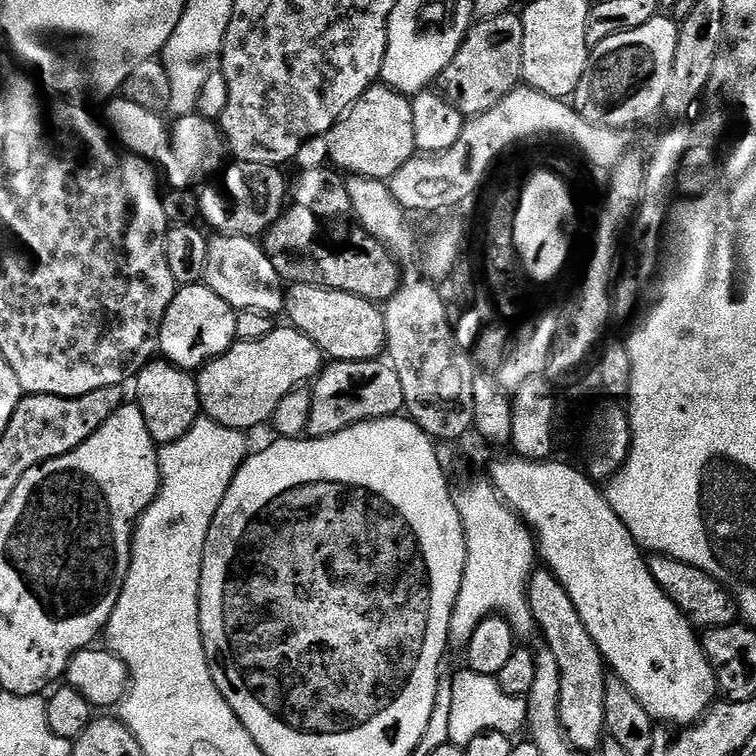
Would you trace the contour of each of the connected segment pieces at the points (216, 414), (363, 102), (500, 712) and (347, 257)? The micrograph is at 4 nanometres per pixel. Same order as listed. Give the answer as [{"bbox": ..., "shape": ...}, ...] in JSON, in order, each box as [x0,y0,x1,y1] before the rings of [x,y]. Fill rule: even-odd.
[{"bbox":[196,326,326,433],"shape":[[[291,326],[283,327],[273,327],[266,338],[236,340],[220,356],[198,369],[196,389],[200,411],[207,419],[247,433],[248,428],[267,425],[286,394],[315,381],[326,363],[324,353],[306,334]]]},{"bbox":[326,86,417,181],"shape":[[[387,86],[367,88],[358,102],[350,105],[344,117],[326,133],[328,160],[341,173],[391,181],[392,175],[417,155],[413,124],[409,97],[393,92]]]},{"bbox":[448,668,527,747],"shape":[[[469,668],[451,677],[451,698],[448,741],[464,747],[482,732],[517,735],[517,731],[527,725],[527,699],[521,696],[506,695],[498,686],[495,677],[479,675]]]},{"bbox":[266,206,398,302],"shape":[[[295,206],[281,211],[280,217],[272,223],[266,233],[266,253],[274,264],[274,270],[285,281],[293,284],[313,284],[319,288],[333,288],[350,294],[358,294],[373,302],[385,302],[395,293],[398,276],[394,271],[394,261],[378,241],[363,230],[349,238],[349,248],[335,252],[324,245],[320,237],[321,221]]]}]

